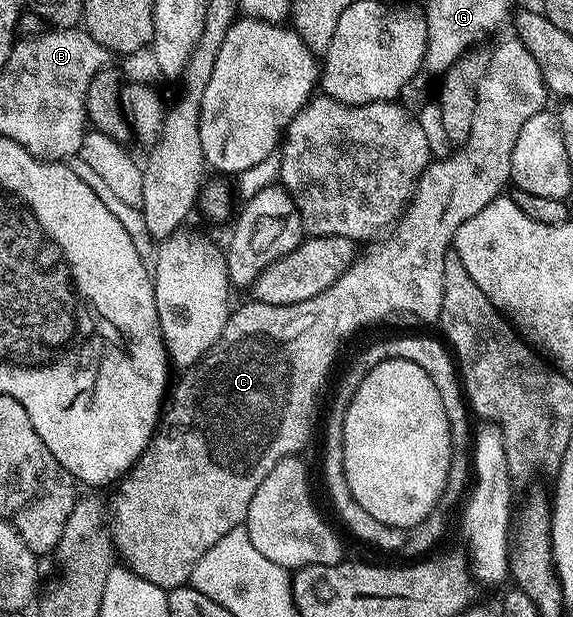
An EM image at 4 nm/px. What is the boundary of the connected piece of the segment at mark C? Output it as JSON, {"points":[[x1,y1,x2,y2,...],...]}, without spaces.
{"points":[[516,36,506,38,498,47,490,50,490,60,488,62,488,72,478,82,476,92,476,112,472,115,472,132,468,132,468,140,462,146,457,147,449,158,440,158,431,161,426,171,420,176,418,187,414,189,414,197,410,200,410,205,406,207,400,221,383,237,381,240,374,240,369,243,366,251,359,253,351,266,320,296,312,296,312,300,304,300,300,304,264,304,247,300,242,307,235,309,231,313,228,324,224,324,222,335,212,344,212,348,195,366,189,367,182,379,175,381,172,386,172,397,164,410,164,417,159,421,158,429,154,432,154,437,146,445,146,451,138,457,137,462,130,467,130,473,125,475,117,483,118,491,114,494,114,499,108,502,108,525,110,527,110,537,114,539,114,548,117,557,124,563,126,569,133,574,140,576,156,584,156,588,167,592,180,588,189,583,192,576,192,568,196,568,200,556,216,544,223,536,228,536,228,532,239,529,245,523,248,516,248,504,252,504,252,496,256,496,256,488,264,484,264,476,276,468,276,464,281,458,292,458,301,455,302,449,306,446,306,441,310,438,310,421,314,418,314,401,318,398,318,393,322,390,322,385,326,382,326,377,330,374,330,369,334,366,334,357,338,354,338,349,342,346,342,341,349,334,357,332,361,326,370,326,373,322,378,322,381,318,386,318,389,314,411,314,414,318,419,318,422,322,437,323,442,317,442,301,444,300,444,260,446,255,451,253,454,245,454,237,464,224,464,220,472,220,480,208,488,208,497,198,503,197,505,186,510,182,510,169,512,168,512,150,516,148,516,138,520,136,520,130,532,116,536,116,541,110,547,109,548,91,546,81,542,75,540,64,532,52,528,52,525,44]]}

